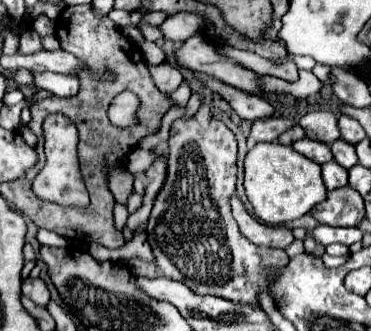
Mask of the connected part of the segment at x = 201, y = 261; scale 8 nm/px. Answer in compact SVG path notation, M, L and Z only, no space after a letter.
M195 116L179 118L171 126L169 136L169 174L167 184L159 192L153 212L147 222L147 240L153 248L155 262L159 270L171 280L185 282L197 294L215 294L233 302L257 304L259 292L269 292L267 288L267 268L283 268L289 262L285 250L263 248L251 244L235 224L231 216L229 200L235 194L237 182L237 138L235 134L217 118L211 118L209 126L201 126Z

